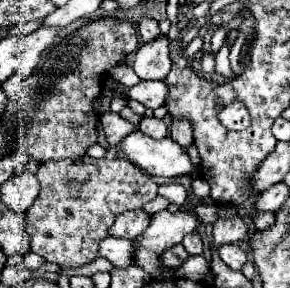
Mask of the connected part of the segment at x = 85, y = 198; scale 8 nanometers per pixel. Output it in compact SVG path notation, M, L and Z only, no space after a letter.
M84 155L82 159L60 159L60 161L46 161L36 171L40 181L40 195L34 205L28 209L24 221L26 231L30 235L32 251L42 255L46 261L56 263L60 267L84 267L98 257L100 241L110 237L108 229L112 221L128 209L140 209L144 203L152 201L158 193L158 185L148 177L142 169L132 165L128 159L92 159Z

